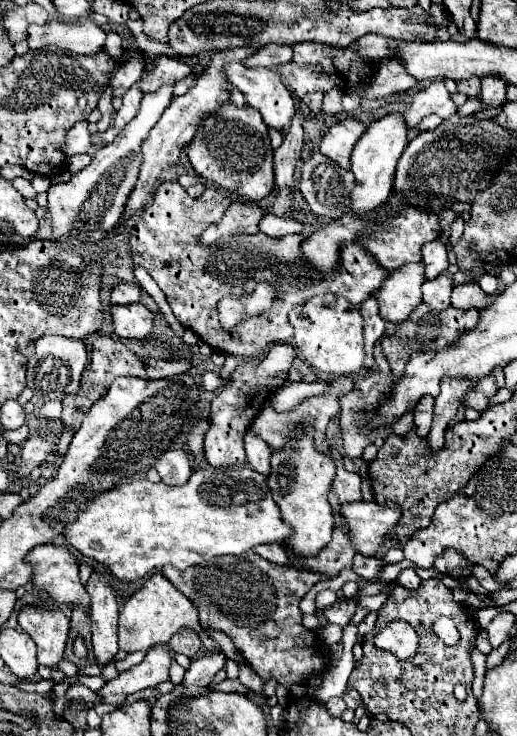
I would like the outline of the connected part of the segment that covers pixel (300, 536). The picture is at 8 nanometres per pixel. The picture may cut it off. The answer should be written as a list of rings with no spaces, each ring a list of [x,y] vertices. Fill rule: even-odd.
[[[301,434],[293,450],[281,450],[281,454],[273,452],[267,484],[281,510],[281,520],[293,528],[291,536],[283,542],[293,556],[315,556],[329,544],[333,532],[333,508],[327,504],[327,492],[333,476],[335,466],[331,456],[313,450],[313,438],[309,438],[309,434]]]

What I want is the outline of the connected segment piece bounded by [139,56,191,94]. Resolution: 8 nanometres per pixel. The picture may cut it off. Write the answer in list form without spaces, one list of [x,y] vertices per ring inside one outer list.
[[[155,56],[153,58],[153,72],[143,72],[141,80],[139,80],[139,88],[143,94],[153,92],[161,86],[175,86],[177,80],[185,78],[187,74],[191,74],[191,66],[169,58],[169,56]]]

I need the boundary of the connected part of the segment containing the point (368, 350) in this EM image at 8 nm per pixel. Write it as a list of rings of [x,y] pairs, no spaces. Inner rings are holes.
[[[367,298],[361,304],[361,316],[363,316],[363,336],[365,336],[365,368],[373,366],[373,344],[385,334],[385,322],[379,316],[375,298]]]

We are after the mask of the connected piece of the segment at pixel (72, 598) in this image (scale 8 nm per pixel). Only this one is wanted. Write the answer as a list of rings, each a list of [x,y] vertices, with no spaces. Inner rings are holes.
[[[43,544],[43,546],[35,546],[25,562],[29,562],[33,566],[33,590],[35,594],[41,598],[39,604],[41,606],[81,606],[83,610],[89,608],[89,594],[85,590],[85,586],[79,582],[79,564],[75,560],[75,556],[65,548],[65,546],[53,546],[53,544]]]

